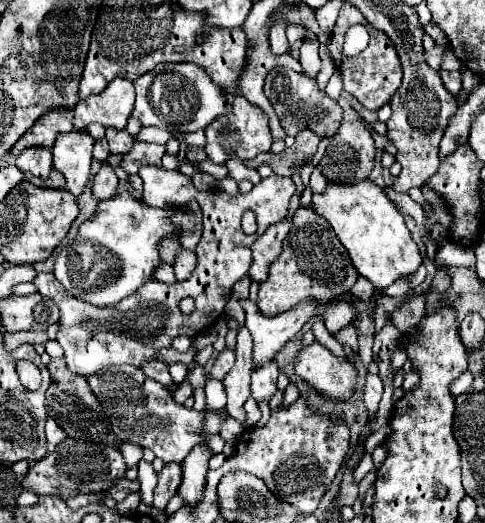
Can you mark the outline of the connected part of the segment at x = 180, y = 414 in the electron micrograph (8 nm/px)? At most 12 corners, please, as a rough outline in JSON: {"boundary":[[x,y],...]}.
{"boundary":[[139,367],[87,379],[121,441],[171,463],[203,437],[203,411],[179,405]]}

